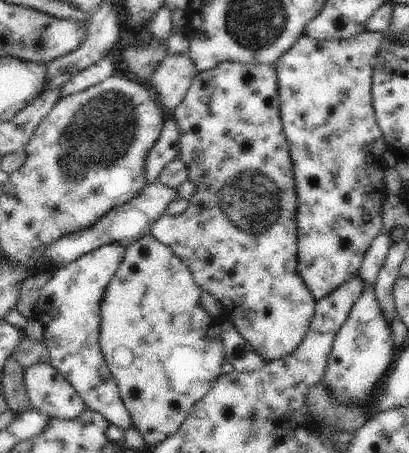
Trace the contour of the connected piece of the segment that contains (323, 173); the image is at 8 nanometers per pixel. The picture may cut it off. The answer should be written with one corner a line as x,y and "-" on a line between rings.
366,30
349,39
323,39
322,41
304,34
288,52
285,52
275,62
279,84
281,121
289,144
297,192
297,271
308,290
312,293
316,303
330,296
337,288
340,288
352,277
356,277
359,274
366,251
370,248
376,235
384,231
382,225
382,204
387,196
387,186
384,180
384,171
387,164
382,156
387,150
387,144
376,122
375,110
372,104
371,78
373,75
374,58
386,39
387,34
385,33
373,33

